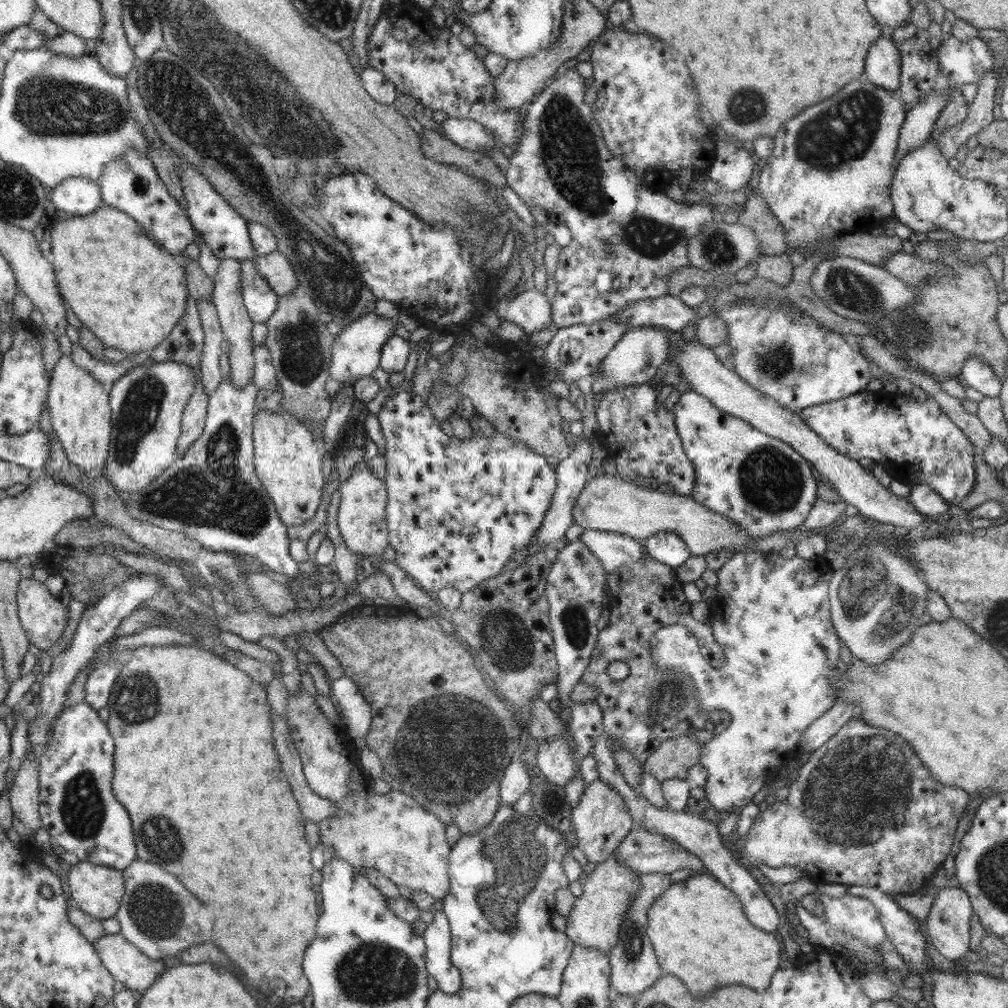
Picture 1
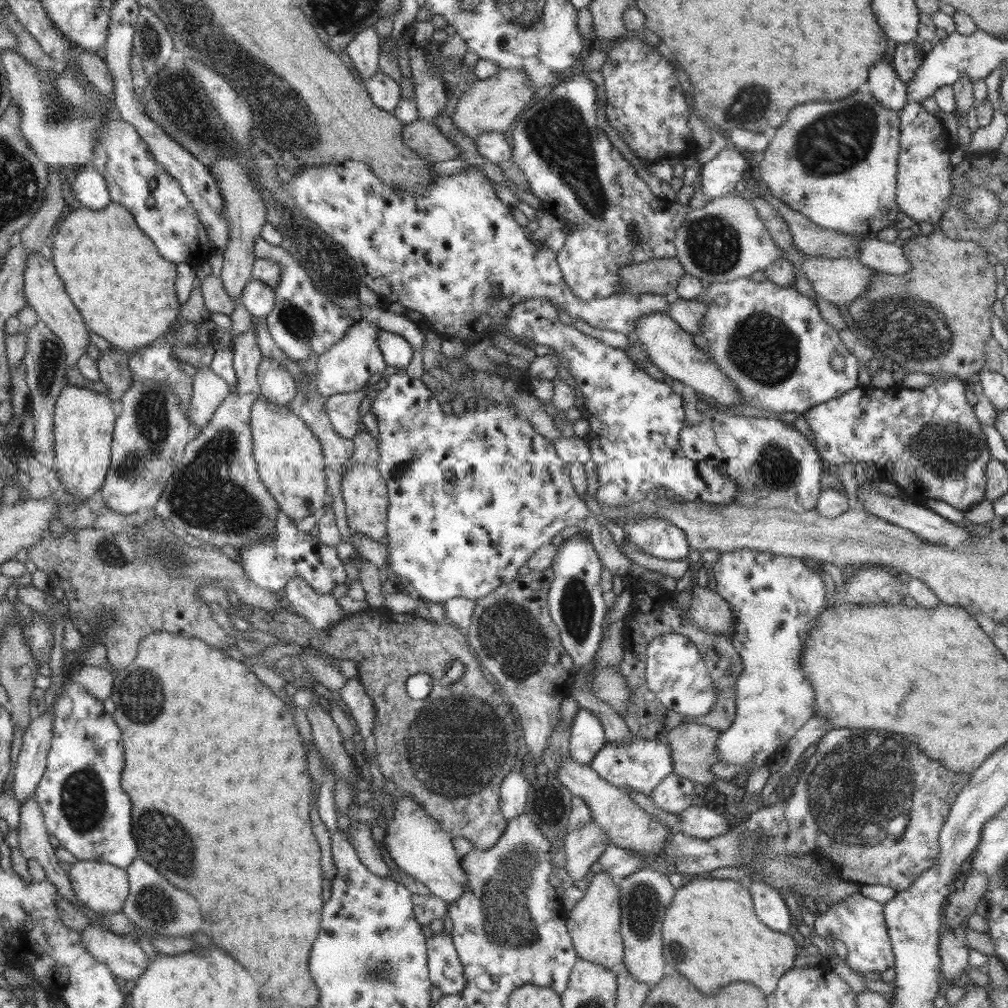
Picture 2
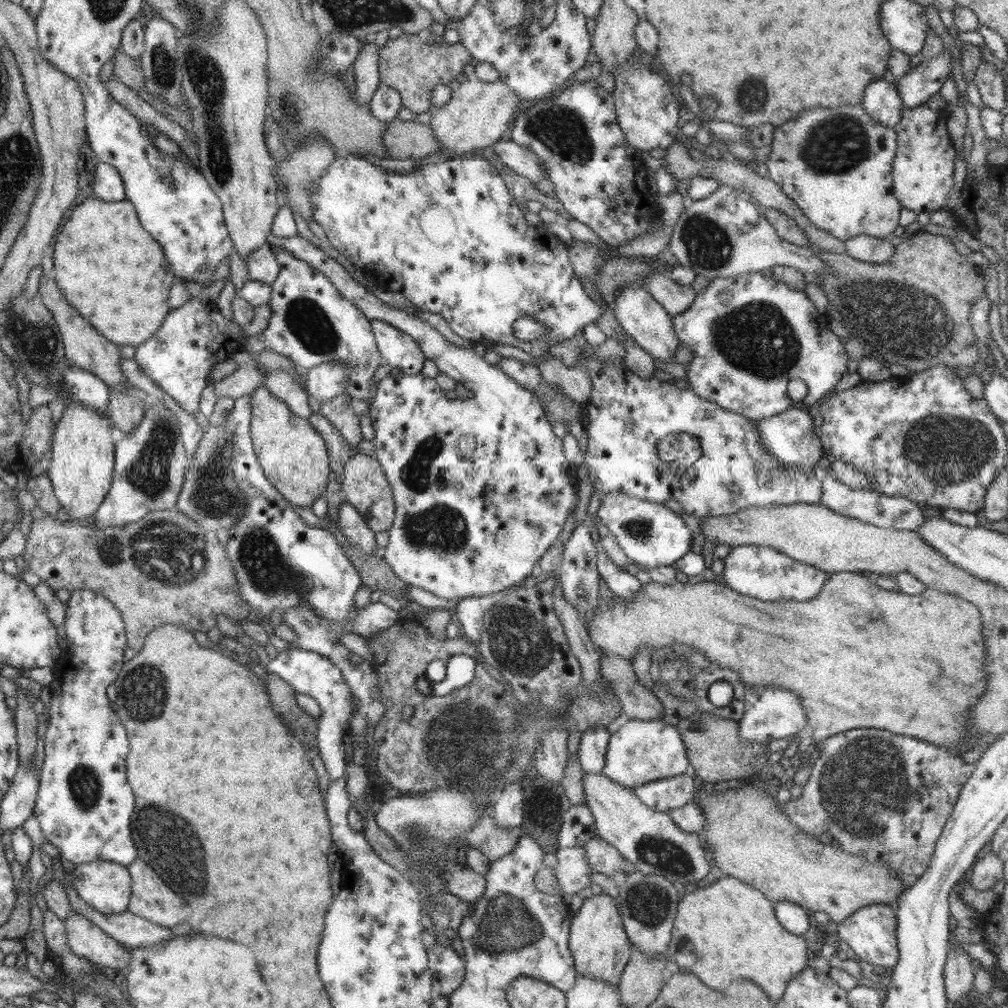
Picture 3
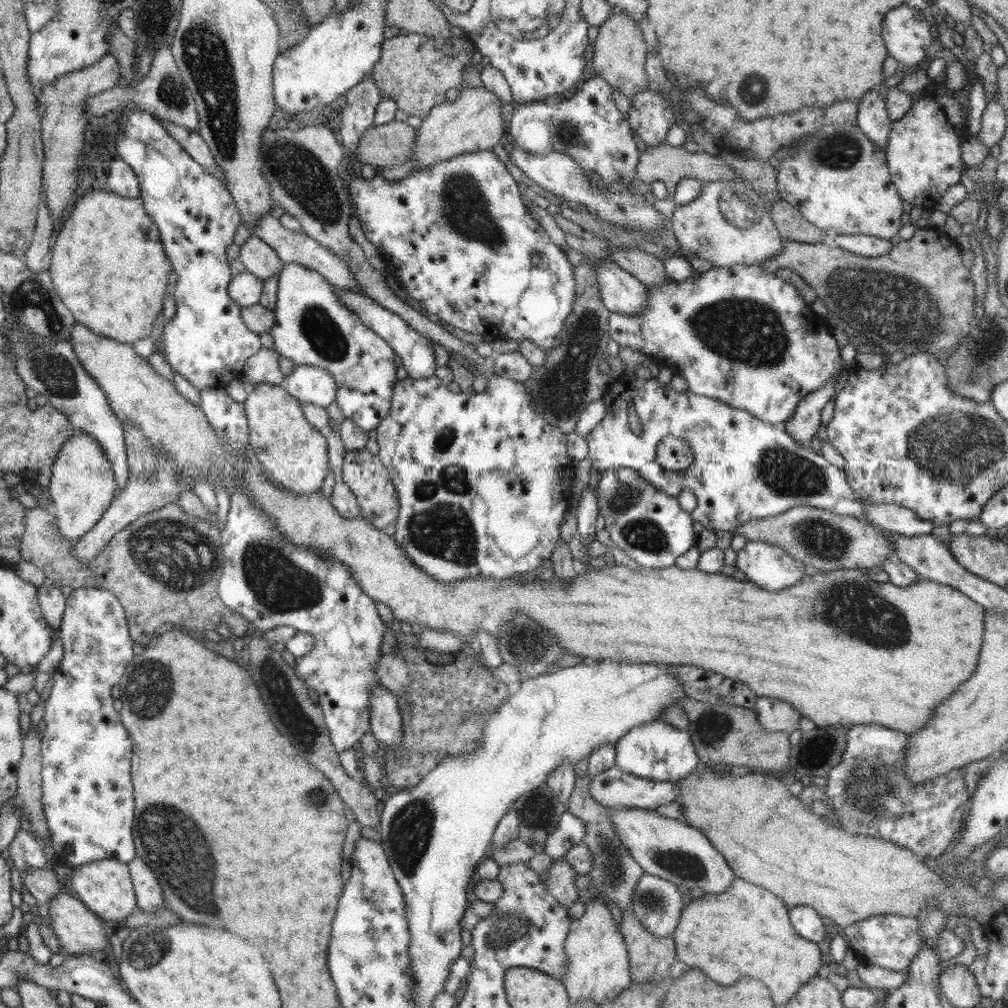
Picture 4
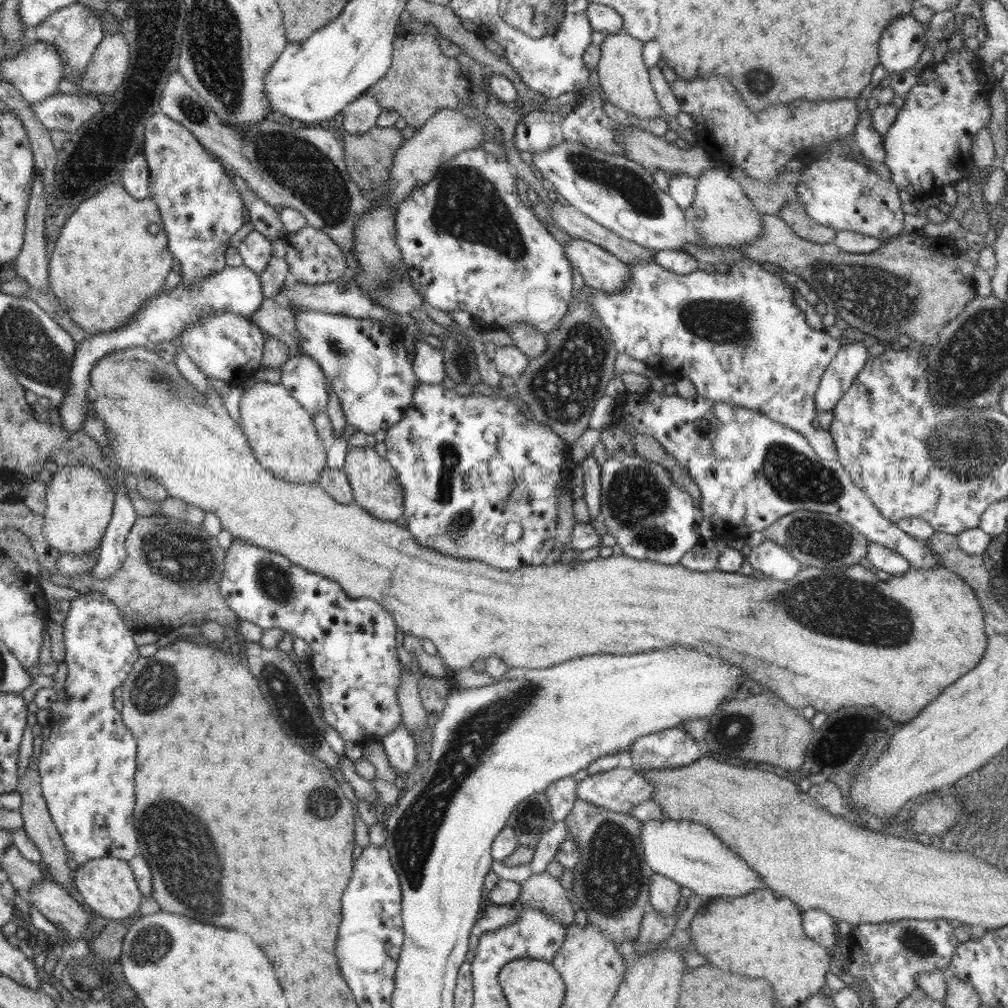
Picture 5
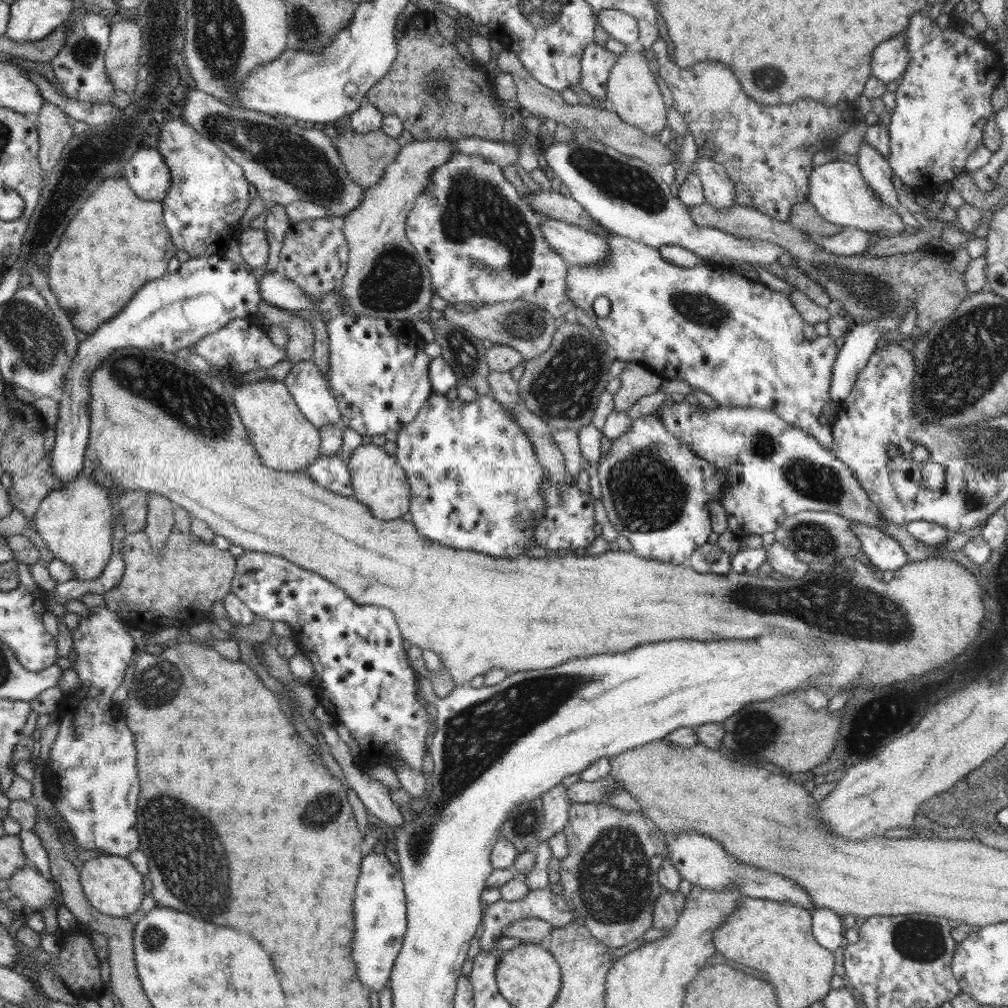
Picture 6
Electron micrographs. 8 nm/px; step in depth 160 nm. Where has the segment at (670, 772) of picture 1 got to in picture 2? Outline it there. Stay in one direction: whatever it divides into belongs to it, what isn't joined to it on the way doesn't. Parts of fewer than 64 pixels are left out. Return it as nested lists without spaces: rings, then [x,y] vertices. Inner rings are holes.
[[[683,722],[673,728],[667,734],[668,747],[672,751],[672,761],[674,762],[674,772],[677,776],[686,778],[697,787],[708,786],[716,780],[716,775],[712,773],[712,764],[716,764],[718,759],[718,737],[720,730],[714,730],[707,724],[696,724],[695,722]]]

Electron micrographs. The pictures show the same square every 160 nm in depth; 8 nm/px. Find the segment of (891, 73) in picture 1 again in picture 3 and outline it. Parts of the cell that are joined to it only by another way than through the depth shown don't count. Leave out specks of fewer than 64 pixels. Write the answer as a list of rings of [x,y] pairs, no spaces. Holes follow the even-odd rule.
[[[884,78],[872,81],[866,87],[863,109],[878,124],[893,128],[900,120],[903,102],[896,84],[887,82]]]

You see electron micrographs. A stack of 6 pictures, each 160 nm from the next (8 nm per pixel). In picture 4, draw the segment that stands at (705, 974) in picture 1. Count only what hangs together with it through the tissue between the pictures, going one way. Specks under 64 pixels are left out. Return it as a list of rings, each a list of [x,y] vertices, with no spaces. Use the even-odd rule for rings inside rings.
[[[736,877],[726,892],[704,893],[702,897],[692,899],[690,904],[682,909],[679,923],[673,934],[676,958],[688,966],[700,968],[702,972],[708,974],[708,978],[724,986],[738,982],[742,976],[758,978],[766,982],[766,986],[770,988],[774,1004],[786,1004],[788,999],[792,998],[804,983],[807,983],[807,980],[818,975],[818,969],[822,966],[820,961],[822,954],[818,943],[802,938],[794,930],[788,911],[788,906],[772,892]]]

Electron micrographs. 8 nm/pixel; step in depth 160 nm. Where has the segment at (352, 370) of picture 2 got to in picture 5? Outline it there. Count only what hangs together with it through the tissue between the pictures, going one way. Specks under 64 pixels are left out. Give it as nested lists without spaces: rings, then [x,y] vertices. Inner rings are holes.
[[[294,355],[281,366],[280,384],[288,391],[288,394],[299,402],[300,406],[311,416],[324,414],[328,407],[327,379],[320,365],[308,355]]]

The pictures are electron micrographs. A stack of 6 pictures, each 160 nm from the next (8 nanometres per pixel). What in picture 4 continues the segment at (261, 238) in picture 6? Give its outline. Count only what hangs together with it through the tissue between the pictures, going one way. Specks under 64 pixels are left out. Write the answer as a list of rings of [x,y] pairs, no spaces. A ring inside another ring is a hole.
[[[254,234],[239,248],[239,252],[239,261],[246,267],[245,272],[263,282],[280,273],[284,266],[276,251]]]

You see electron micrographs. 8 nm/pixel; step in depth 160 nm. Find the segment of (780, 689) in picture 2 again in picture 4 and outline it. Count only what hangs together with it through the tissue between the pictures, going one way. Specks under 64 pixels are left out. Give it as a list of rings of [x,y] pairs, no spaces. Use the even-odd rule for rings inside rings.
[[[749,541],[737,552],[735,568],[742,570],[749,582],[770,592],[794,586],[810,571],[778,546],[761,541]],[[758,697],[753,710],[757,712],[759,723],[769,732],[792,734],[799,729],[801,714],[788,702],[770,697]]]

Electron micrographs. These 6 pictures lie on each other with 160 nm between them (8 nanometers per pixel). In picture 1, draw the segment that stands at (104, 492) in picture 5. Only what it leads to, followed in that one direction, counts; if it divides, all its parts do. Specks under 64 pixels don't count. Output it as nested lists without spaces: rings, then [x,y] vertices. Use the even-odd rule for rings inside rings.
[[[62,355],[54,365],[51,379],[48,385],[48,409],[50,410],[50,422],[58,440],[62,443],[68,460],[84,469],[104,468],[108,458],[109,444],[111,441],[111,409],[109,404],[109,391],[86,370],[80,368],[68,355]]]

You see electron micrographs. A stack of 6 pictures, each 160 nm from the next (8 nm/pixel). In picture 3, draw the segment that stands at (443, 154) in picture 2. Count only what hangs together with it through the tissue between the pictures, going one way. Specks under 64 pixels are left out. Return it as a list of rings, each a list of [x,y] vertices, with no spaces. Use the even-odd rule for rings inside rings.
[[[398,118],[387,123],[383,134],[385,149],[389,152],[391,163],[394,160],[422,159],[429,154],[441,150],[440,143],[436,140],[432,129],[428,125],[416,123],[416,121],[402,121]]]

